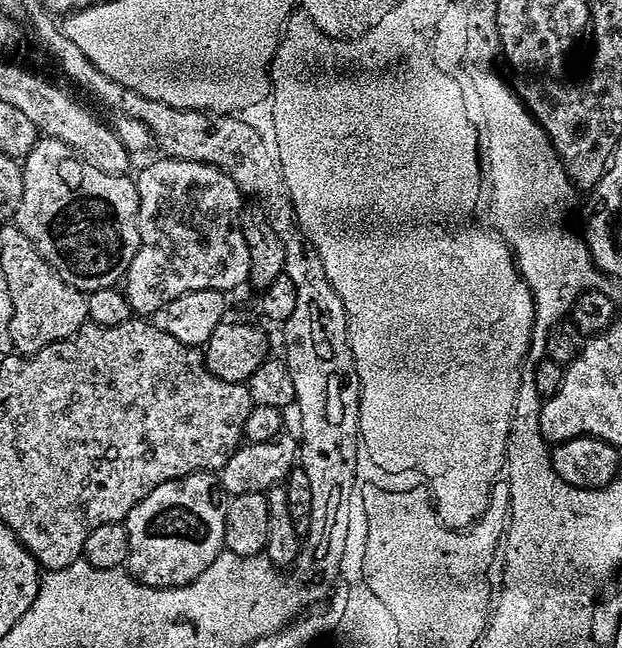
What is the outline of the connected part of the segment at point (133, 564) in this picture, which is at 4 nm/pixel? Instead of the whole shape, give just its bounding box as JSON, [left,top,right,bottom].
[122,472,224,588]

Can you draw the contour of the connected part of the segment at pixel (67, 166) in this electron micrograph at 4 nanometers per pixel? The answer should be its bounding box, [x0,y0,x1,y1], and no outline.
[14,138,140,294]

